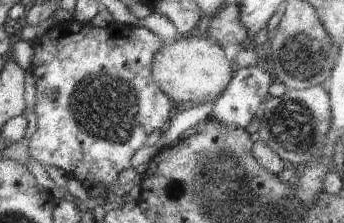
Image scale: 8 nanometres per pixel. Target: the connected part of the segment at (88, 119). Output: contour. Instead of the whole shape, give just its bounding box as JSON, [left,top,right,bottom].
[28,20,176,190]

